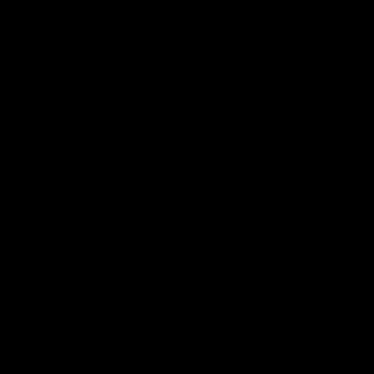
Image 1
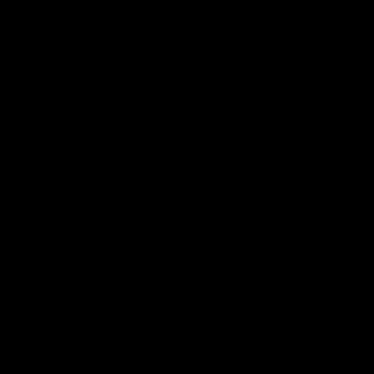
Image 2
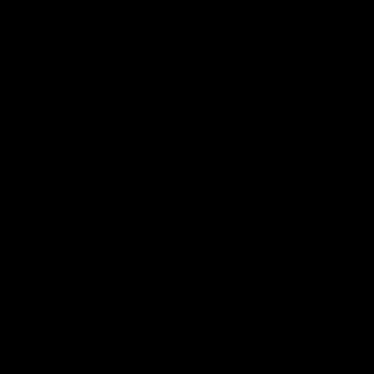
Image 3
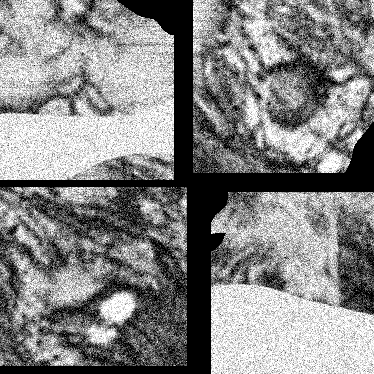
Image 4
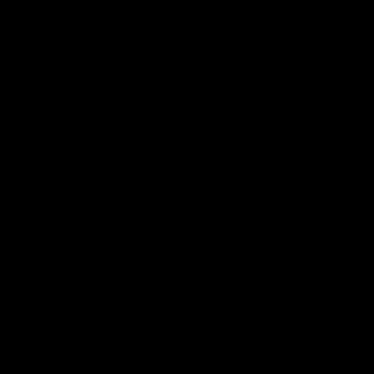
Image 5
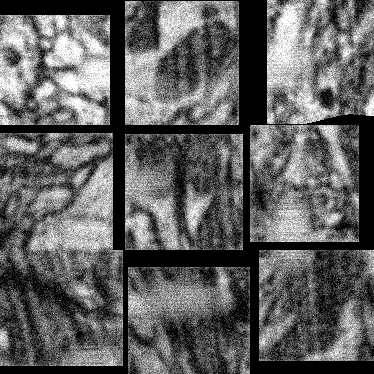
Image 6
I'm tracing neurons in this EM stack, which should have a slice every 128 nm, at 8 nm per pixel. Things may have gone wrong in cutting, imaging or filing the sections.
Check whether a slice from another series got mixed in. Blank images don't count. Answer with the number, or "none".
none

